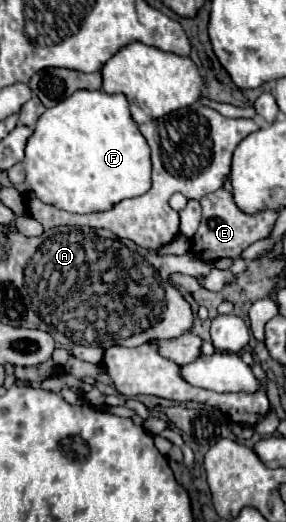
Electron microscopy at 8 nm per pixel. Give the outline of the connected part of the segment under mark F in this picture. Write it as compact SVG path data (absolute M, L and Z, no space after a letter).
M78 90L70 98L48 108L36 122L34 134L26 144L24 158L26 184L38 194L38 200L74 214L92 214L110 210L126 198L142 196L150 190L150 148L130 116L124 94L106 94L102 90Z

